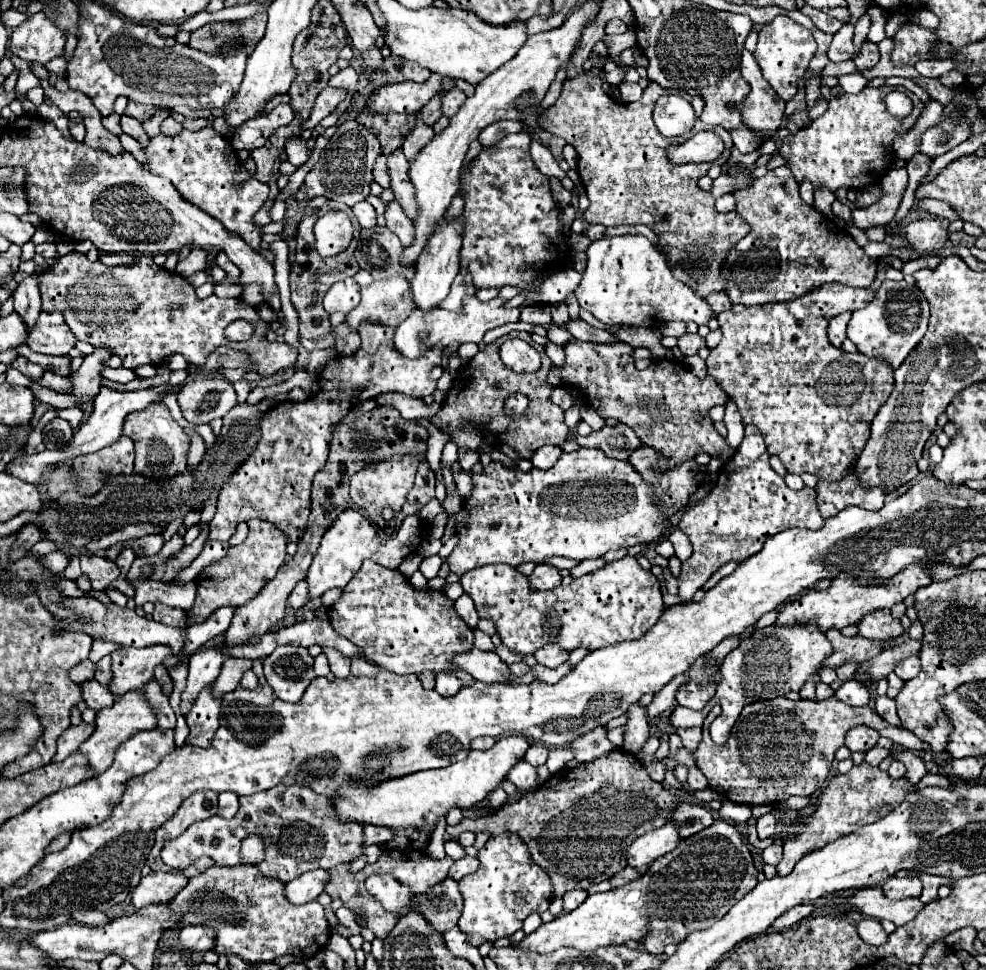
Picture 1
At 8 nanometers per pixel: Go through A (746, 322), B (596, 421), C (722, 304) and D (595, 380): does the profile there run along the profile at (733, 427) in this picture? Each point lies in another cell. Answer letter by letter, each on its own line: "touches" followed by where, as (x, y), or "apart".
A: touches (737, 410)
B: apart
C: apart
D: touches (729, 446)

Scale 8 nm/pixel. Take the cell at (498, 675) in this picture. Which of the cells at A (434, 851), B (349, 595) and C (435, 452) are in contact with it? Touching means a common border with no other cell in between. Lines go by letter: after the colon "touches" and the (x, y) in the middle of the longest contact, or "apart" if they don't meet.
A: apart
B: touches (458, 654)
C: apart

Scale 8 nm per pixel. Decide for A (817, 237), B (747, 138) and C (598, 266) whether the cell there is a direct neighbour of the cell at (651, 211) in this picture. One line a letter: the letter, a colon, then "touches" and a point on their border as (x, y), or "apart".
A: touches (733, 247)
B: touches (732, 138)
C: touches (675, 277)

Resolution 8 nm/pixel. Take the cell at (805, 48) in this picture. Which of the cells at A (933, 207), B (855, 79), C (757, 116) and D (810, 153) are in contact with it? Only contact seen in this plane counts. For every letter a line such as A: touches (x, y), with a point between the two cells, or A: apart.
A: apart
B: apart
C: touches (767, 80)
D: apart

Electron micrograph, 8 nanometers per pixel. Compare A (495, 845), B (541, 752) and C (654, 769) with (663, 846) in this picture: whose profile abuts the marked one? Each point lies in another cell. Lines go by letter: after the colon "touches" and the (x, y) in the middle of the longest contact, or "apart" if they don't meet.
A: apart
B: apart
C: apart

